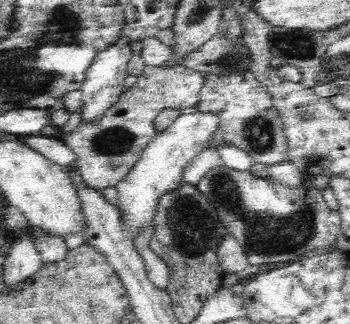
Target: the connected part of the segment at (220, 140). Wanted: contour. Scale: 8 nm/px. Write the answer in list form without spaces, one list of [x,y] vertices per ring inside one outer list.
[[[253,72],[245,75],[229,75],[229,77],[208,74],[204,78],[199,97],[197,111],[214,114],[218,119],[217,129],[207,147],[217,150],[225,143],[229,143],[248,153],[254,162],[261,163],[263,166],[290,161],[287,152],[288,139],[284,130],[286,125],[275,110],[271,94],[264,84],[257,80]]]

